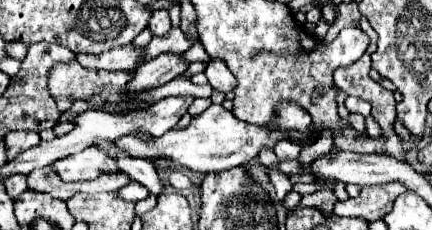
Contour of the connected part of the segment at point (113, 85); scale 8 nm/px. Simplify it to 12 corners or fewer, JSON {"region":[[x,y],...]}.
{"region":[[77,60],[55,64],[49,92],[61,112],[75,100],[113,114],[151,108],[125,106],[131,72],[87,70]]}

